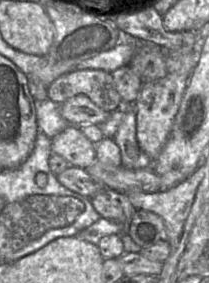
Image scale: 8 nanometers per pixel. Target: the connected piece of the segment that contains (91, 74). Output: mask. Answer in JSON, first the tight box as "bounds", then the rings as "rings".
{"bounds":[47,70,123,112],"rings":[[[73,70],[61,75],[47,87],[48,98],[58,104],[78,94],[88,96],[99,108],[108,112],[123,106],[112,73],[104,70]]]}

